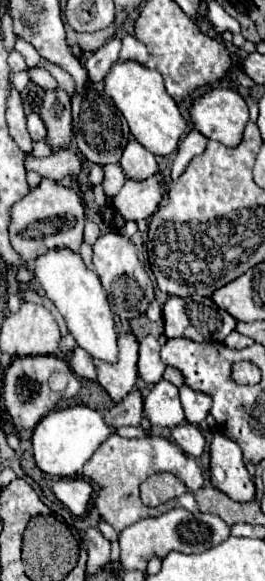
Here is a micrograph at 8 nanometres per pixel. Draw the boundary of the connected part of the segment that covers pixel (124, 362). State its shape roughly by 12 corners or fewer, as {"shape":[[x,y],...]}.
{"shape":[[133,332],[119,334],[119,362],[95,362],[113,404],[137,382]]}

